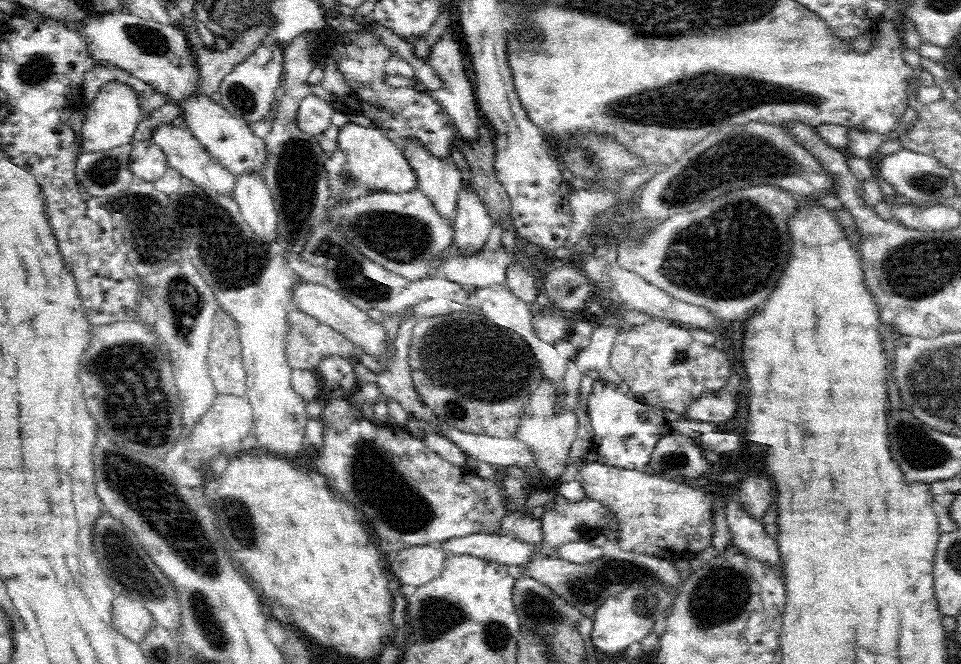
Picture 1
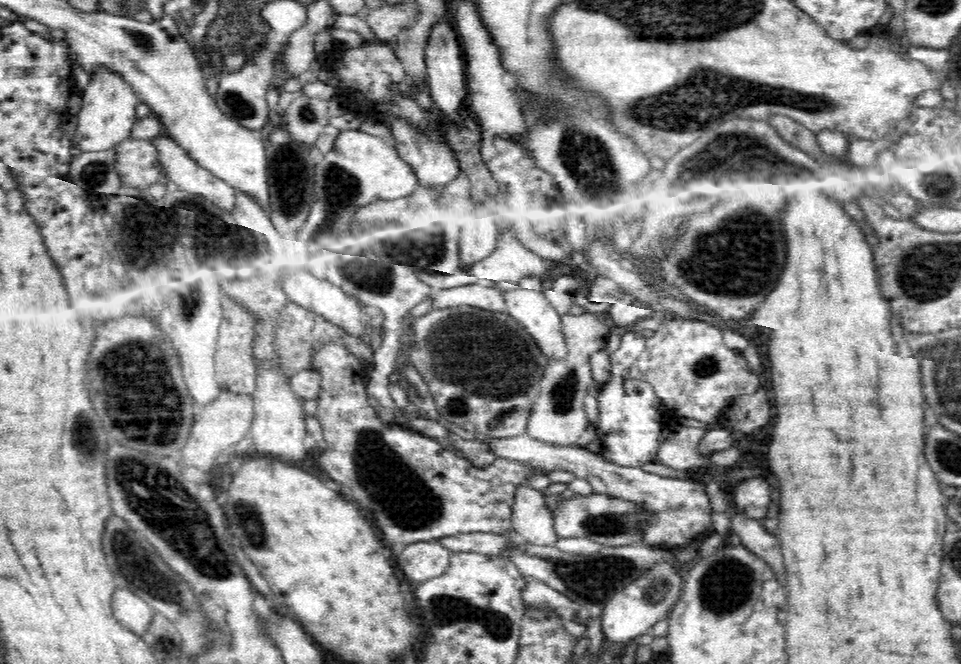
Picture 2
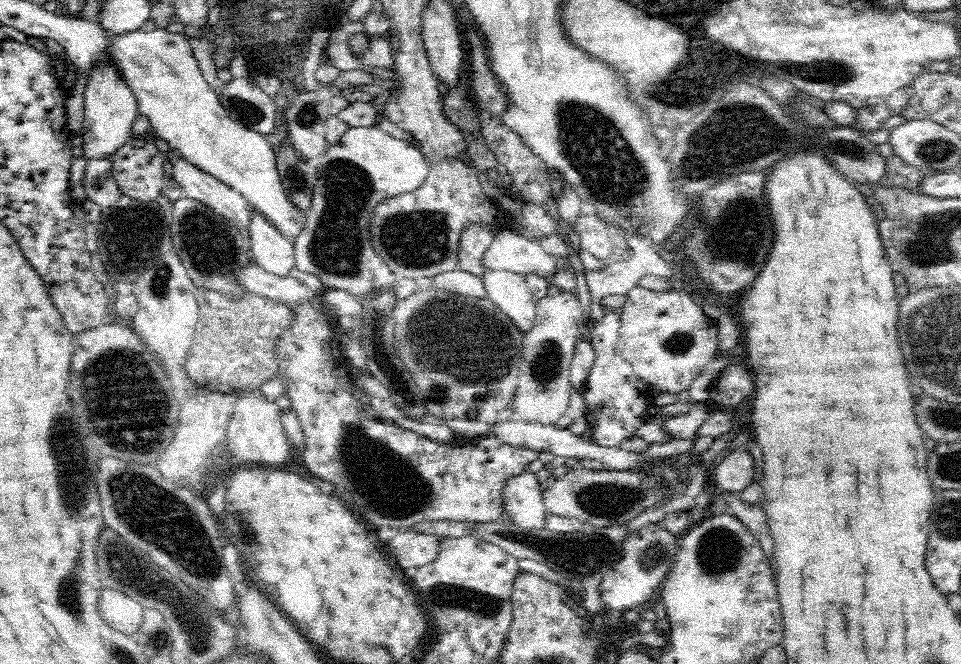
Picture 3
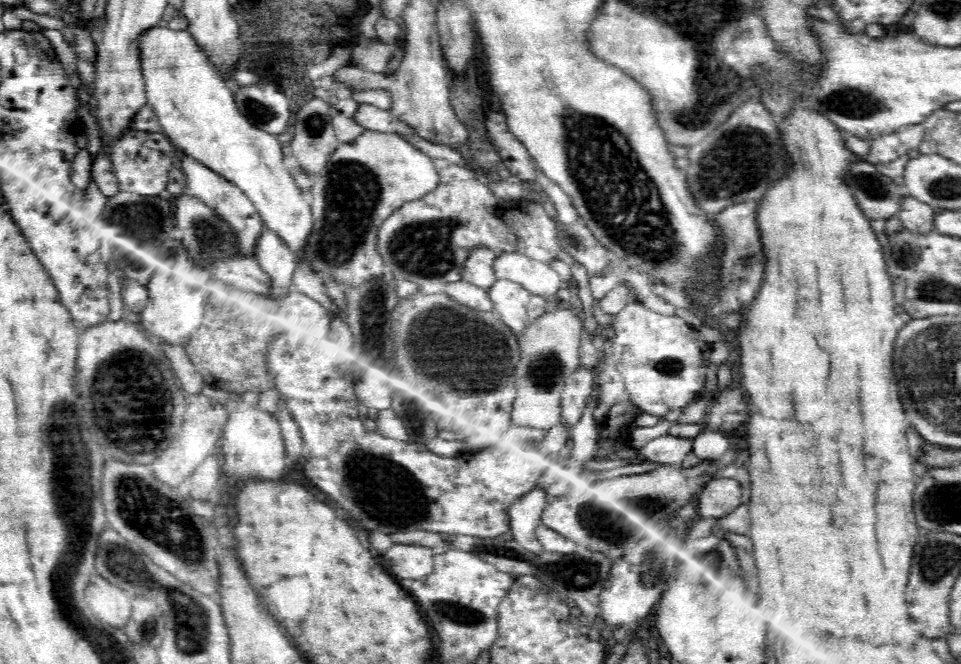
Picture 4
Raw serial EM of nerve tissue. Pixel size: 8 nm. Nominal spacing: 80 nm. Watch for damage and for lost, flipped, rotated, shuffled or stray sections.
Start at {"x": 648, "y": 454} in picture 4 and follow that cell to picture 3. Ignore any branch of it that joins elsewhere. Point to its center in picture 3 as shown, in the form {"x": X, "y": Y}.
{"x": 685, "y": 426}

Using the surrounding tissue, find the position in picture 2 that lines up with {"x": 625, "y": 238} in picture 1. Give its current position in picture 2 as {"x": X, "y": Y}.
{"x": 632, "y": 239}

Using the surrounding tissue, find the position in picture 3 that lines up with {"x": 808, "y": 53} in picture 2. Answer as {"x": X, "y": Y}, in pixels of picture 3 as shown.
{"x": 807, "y": 23}

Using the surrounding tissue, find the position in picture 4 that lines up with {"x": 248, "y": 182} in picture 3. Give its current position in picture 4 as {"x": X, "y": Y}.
{"x": 255, "y": 180}

